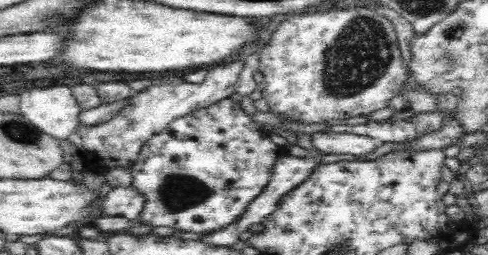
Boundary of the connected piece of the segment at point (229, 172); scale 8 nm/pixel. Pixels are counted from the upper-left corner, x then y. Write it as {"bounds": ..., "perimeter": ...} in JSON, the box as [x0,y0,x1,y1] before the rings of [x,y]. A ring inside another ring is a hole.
{"bounds":[130,97,288,234],"perimeter":[[[230,97],[170,122],[140,151],[137,162],[130,167],[133,187],[145,195],[145,208],[139,220],[155,228],[166,226],[177,232],[201,234],[213,233],[237,222],[248,209],[249,202],[265,190],[277,160],[288,154],[285,146],[278,146],[269,136],[265,138],[259,132],[259,123],[255,123]]]}

